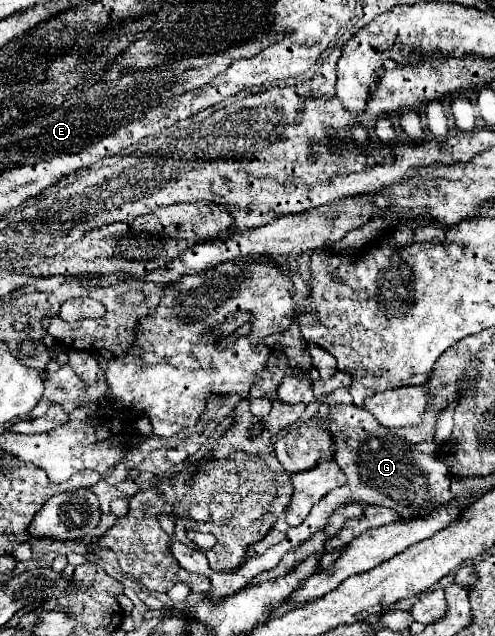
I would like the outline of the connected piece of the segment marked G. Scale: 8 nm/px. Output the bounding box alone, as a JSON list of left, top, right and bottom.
[288,405,453,547]

